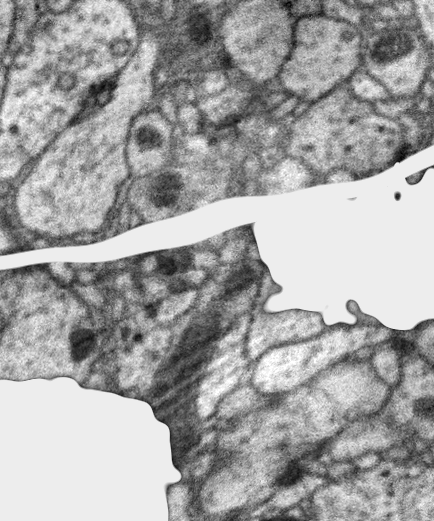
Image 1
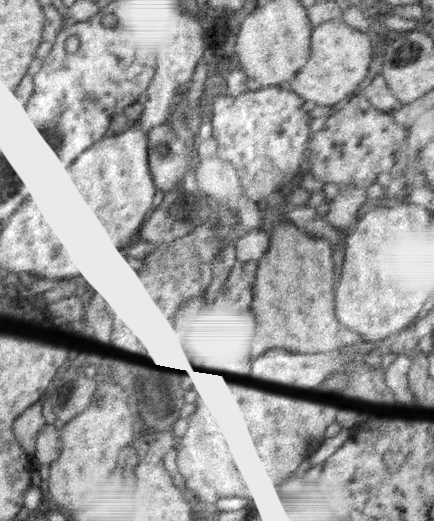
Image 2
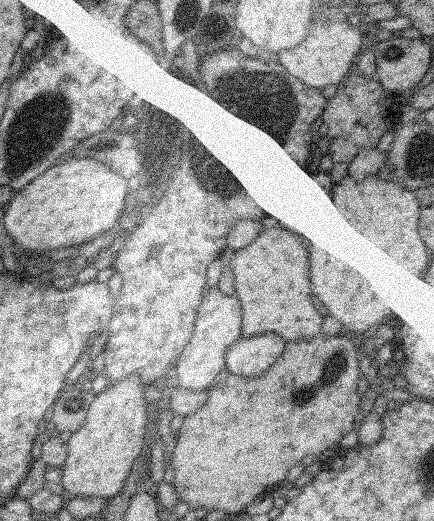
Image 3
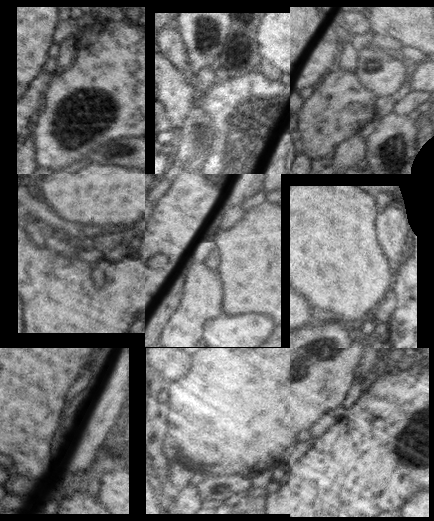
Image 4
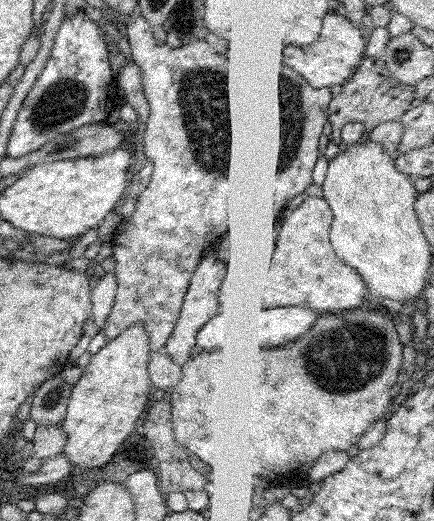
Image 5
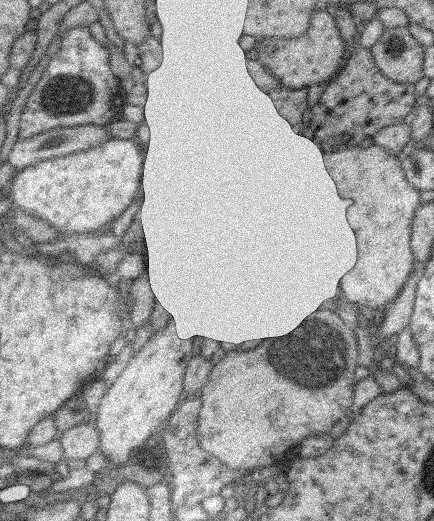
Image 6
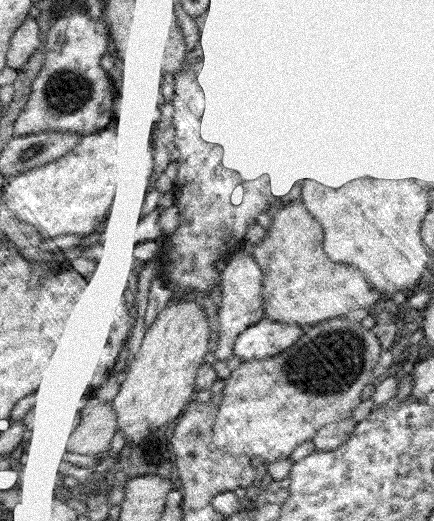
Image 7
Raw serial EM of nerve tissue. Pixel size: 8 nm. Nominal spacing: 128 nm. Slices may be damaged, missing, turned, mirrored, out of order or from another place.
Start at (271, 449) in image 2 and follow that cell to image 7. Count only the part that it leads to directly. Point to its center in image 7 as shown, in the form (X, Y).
(271, 406)

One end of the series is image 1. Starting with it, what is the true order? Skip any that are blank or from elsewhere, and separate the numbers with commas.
1, 2, 3, 4, 5, 6, 7

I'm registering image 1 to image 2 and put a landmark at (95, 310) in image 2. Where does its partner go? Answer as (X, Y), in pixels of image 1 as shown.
(114, 285)

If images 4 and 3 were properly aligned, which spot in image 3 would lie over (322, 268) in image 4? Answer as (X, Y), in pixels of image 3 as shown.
(341, 274)

